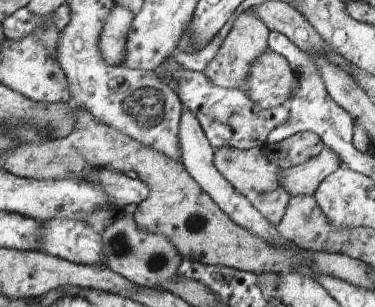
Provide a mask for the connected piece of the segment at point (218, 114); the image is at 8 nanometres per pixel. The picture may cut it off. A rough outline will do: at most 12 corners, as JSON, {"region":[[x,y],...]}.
{"region":[[175,71],[183,108],[214,150],[262,148],[289,119],[203,72]]}

